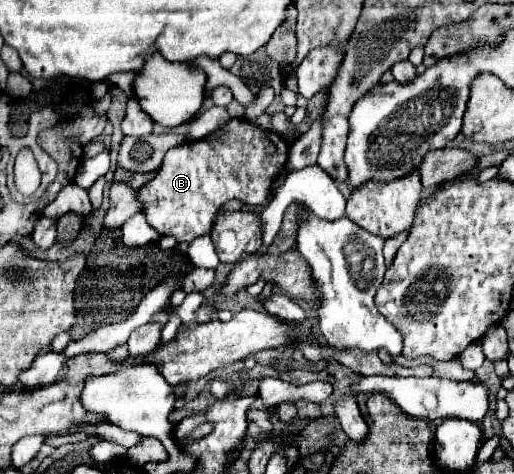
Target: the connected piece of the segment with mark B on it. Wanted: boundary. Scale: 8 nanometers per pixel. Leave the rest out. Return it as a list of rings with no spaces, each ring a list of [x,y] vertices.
[[[231,119],[231,123],[225,129],[219,129],[209,137],[201,141],[189,141],[171,149],[165,155],[157,177],[139,189],[139,197],[141,201],[145,201],[143,211],[147,215],[149,225],[161,235],[173,235],[177,243],[183,243],[183,241],[191,243],[195,237],[209,235],[213,229],[215,215],[225,201],[239,199],[241,203],[249,203],[249,205],[265,203],[265,199],[271,195],[273,181],[285,167],[287,151],[289,151],[289,145],[281,135],[261,133],[245,119]]]

